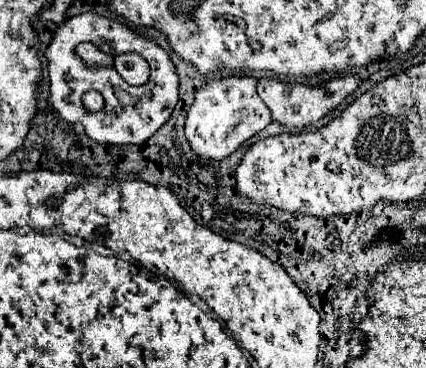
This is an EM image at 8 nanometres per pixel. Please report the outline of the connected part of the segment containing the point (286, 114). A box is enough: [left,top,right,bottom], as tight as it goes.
[258,75,360,129]

